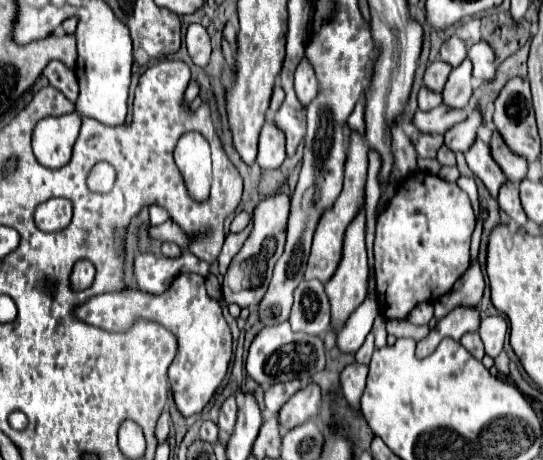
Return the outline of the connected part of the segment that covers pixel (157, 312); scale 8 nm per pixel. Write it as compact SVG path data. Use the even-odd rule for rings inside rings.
M182 272L160 296L152 296L138 288L126 286L116 292L98 294L76 310L76 316L80 320L108 332L128 332L128 328L132 328L138 318L160 322L174 332L174 336L178 338L178 354L168 368L168 384L172 390L174 406L184 418L202 412L202 408L210 402L210 398L222 384L232 358L230 328L222 316L218 300L206 294L204 282L206 280L198 274Z

